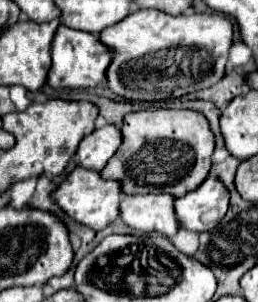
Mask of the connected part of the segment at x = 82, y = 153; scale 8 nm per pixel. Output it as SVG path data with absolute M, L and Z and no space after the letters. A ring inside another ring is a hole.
M104 125L102 129L92 131L80 141L78 147L78 165L82 167L94 167L102 171L106 163L112 159L112 155L122 145L122 131L116 125Z

